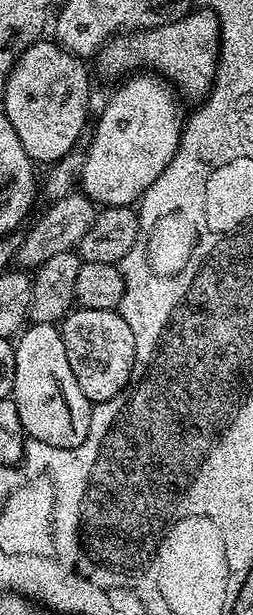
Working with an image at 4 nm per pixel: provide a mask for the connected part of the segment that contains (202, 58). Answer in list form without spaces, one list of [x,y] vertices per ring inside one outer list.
[[[164,21],[155,27],[117,34],[104,44],[99,52],[99,59],[100,71],[104,75],[124,77],[141,69],[151,69],[155,74],[167,79],[185,100],[188,98],[200,101],[211,91],[212,83],[216,79],[220,50],[184,51],[184,43],[180,43],[180,27],[174,27],[170,21]]]

